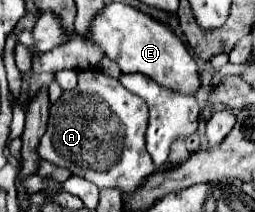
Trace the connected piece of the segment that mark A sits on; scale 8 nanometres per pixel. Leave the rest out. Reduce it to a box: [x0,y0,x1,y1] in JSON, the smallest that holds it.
[41,68,157,194]

